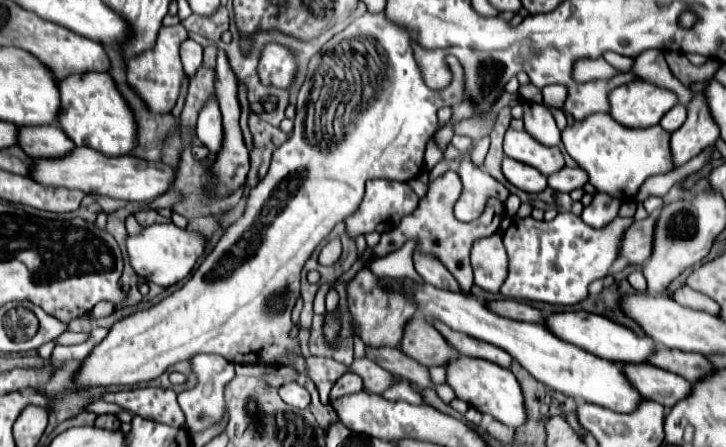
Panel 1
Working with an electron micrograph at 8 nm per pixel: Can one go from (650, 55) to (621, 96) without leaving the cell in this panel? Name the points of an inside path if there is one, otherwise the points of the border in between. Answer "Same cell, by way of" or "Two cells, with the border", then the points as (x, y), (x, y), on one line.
Two cells, with the border (640, 79), (671, 90), (671, 92), (677, 95), (678, 103)

